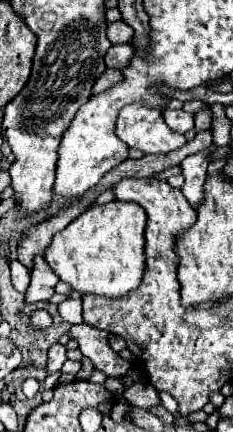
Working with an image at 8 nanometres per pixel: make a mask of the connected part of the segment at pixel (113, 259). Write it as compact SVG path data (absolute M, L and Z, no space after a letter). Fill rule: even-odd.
M111 201L105 205L91 205L53 237L49 251L45 251L45 259L73 291L121 299L141 283L147 267L145 223L147 215L137 203Z

